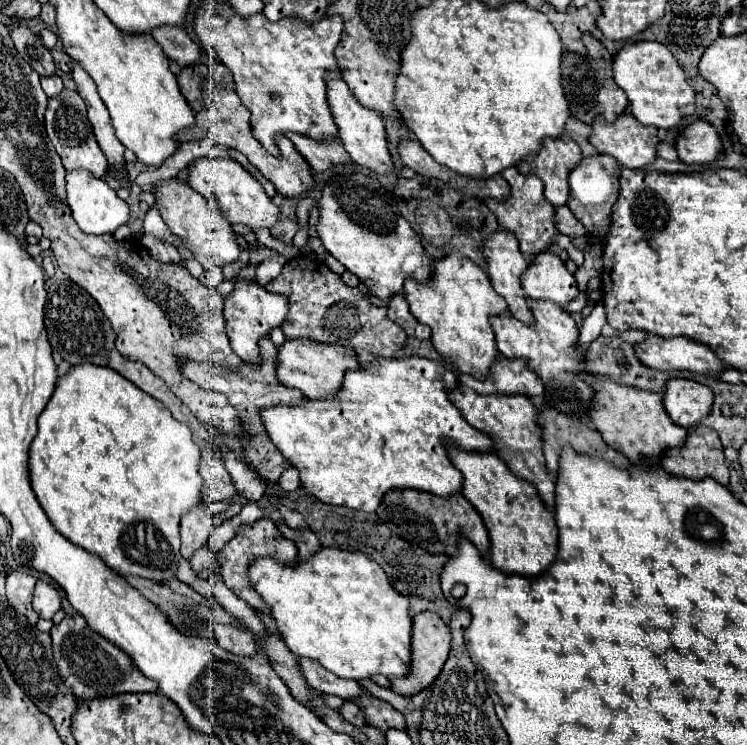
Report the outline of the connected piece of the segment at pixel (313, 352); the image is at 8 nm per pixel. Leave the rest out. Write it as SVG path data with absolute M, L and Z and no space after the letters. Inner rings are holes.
M307 339L285 341L279 349L277 361L277 379L287 385L299 389L307 399L335 399L335 395L343 387L343 377L347 369L359 369L359 361L355 359L355 351L339 345L323 345Z

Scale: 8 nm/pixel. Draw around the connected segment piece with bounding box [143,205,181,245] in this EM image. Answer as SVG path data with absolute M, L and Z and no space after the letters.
M153 205L147 215L145 215L145 221L143 221L143 235L151 235L151 237L157 237L161 241L169 241L173 245L179 245L181 241L177 241L175 237L171 237L171 229L167 227L167 223L163 221L161 217L161 211L157 205Z

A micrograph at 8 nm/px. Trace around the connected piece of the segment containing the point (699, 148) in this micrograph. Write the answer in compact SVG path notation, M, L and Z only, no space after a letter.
M695 121L677 137L675 149L687 165L707 165L723 155L723 143L715 127L707 121Z

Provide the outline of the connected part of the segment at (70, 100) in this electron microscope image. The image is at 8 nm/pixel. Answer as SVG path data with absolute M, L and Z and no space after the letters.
M65 89L61 95L49 99L47 113L45 113L45 129L67 171L87 169L95 177L103 177L103 173L107 169L107 157L103 155L103 151L93 135L93 127L87 119L87 107L85 107L83 99L77 95L77 91Z

